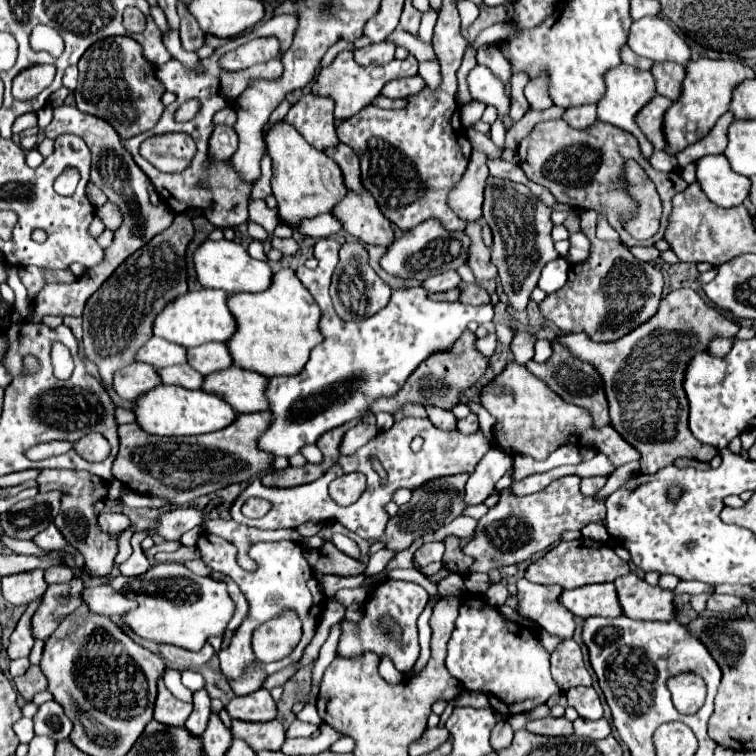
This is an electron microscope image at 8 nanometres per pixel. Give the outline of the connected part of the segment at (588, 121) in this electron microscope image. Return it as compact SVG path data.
M582 104L582 106L570 106L566 108L564 122L568 122L572 128L584 128L584 126L592 126L592 122L596 122L596 106L594 104Z

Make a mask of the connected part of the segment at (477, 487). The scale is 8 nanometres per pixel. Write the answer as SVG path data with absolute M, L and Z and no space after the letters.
M490 448L466 482L468 504L482 504L494 492L496 482L512 468L512 462L512 456L504 454L498 448Z

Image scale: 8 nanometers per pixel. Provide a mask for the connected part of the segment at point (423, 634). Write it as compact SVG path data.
M429 598L428 606L425 606L423 612L421 613L421 615L417 620L418 639L421 650L420 650L420 656L413 668L412 678L420 674L421 670L425 667L431 656L430 639L432 632L429 625L429 620L432 615L432 611L433 611L432 609L434 608L437 601L438 601L437 598L436 599Z

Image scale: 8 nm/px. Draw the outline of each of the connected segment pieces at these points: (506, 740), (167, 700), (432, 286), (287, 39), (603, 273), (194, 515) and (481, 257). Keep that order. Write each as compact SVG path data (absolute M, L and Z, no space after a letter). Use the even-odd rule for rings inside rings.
M506 720L496 724L494 730L492 730L492 738L490 738L490 744L492 744L494 752L500 752L500 750L508 748L512 744L512 736L514 736L514 730Z
M160 680L158 698L156 698L156 706L154 706L154 720L160 724L166 724L166 726L181 727L188 716L190 716L190 704L176 700L172 696L172 692Z
M448 270L444 274L438 274L438 276L432 276L432 278L424 280L422 288L428 290L428 292L446 292L446 290L456 288L458 282L460 282L460 276L452 270Z
M274 16L268 20L268 36L278 38L280 52L286 52L292 44L292 34L296 30L296 18L292 16Z
M594 210L580 214L582 232L592 244L590 256L580 268L576 264L570 270L568 282L540 304L540 312L564 332L586 332L596 342L612 342L656 314L664 280L660 270L636 260L622 242L596 238L596 224L598 214ZM576 274L580 278L576 278Z
M170 510L158 518L158 534L168 541L178 541L194 526L200 526L200 510Z
M474 222L474 224L468 224L466 226L466 236L470 238L470 254L468 254L468 266L472 270L472 274L476 276L476 282L478 284L484 284L484 282L490 282L498 276L498 270L492 266L490 262L490 248L482 242L482 236L480 236L480 224Z

